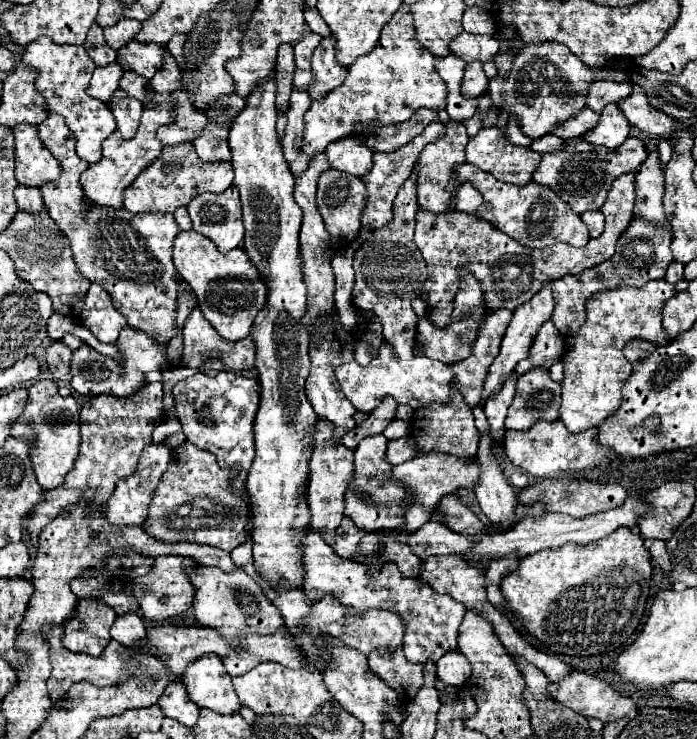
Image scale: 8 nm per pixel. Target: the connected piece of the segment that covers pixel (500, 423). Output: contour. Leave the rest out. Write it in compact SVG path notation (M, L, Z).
M508 375L508 379L504 381L504 387L500 387L500 391L496 391L496 395L490 395L486 401L484 401L484 413L488 417L488 423L490 423L490 433L494 437L496 443L502 443L502 437L504 437L504 419L506 419L506 411L508 411L508 405L514 397L514 391L516 391L516 379L518 375Z

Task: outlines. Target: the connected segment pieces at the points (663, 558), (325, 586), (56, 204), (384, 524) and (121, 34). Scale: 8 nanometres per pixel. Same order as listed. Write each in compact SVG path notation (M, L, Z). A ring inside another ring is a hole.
M656 539L652 545L650 545L650 555L652 555L652 561L656 565L660 565L664 571L670 569L670 557L666 553L666 543L662 539Z
M304 531L300 549L304 553L302 555L302 569L304 569L302 589L310 601L318 601L328 593L336 597L338 601L352 605L358 611L366 611L370 607L396 611L406 625L402 651L406 659L412 663L438 661L446 651L458 649L456 637L458 637L458 627L462 623L466 607L454 601L450 595L440 595L438 591L432 591L432 587L428 587L428 583L420 579L404 577L394 563L384 565L380 573L370 577L366 575L364 565L338 557L332 551L332 547L328 547L320 539L316 531Z
M48 115L48 119L38 125L38 135L64 169L56 181L42 185L40 191L48 215L70 241L78 271L110 293L114 307L128 319L130 327L148 331L152 337L160 339L160 343L170 341L176 335L172 311L178 295L178 273L172 263L172 241L178 235L178 227L172 213L132 215L122 207L90 207L84 213L84 191L79 180L88 163L76 155L76 139L72 131L60 115Z
M372 435L358 443L356 447L356 479L348 485L346 493L346 515L354 519L354 523L364 531L382 531L396 529L404 523L404 507L410 501L406 489L390 479L390 469L384 453L388 439L384 435Z
M120 19L118 23L104 27L104 39L112 49L120 49L124 47L128 41L132 41L136 37L136 33L140 31L140 23L136 19Z

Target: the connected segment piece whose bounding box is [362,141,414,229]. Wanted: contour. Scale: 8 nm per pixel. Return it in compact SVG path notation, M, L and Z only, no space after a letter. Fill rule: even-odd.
M412 141L392 153L374 153L374 167L364 175L368 203L362 213L362 225L380 229L392 221L394 197L412 175L412 167Z

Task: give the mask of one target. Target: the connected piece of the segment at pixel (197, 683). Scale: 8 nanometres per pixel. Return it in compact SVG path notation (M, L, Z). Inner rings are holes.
M204 655L190 663L184 671L182 683L198 707L208 707L224 715L234 715L242 709L232 679L224 671L224 663L218 655Z

